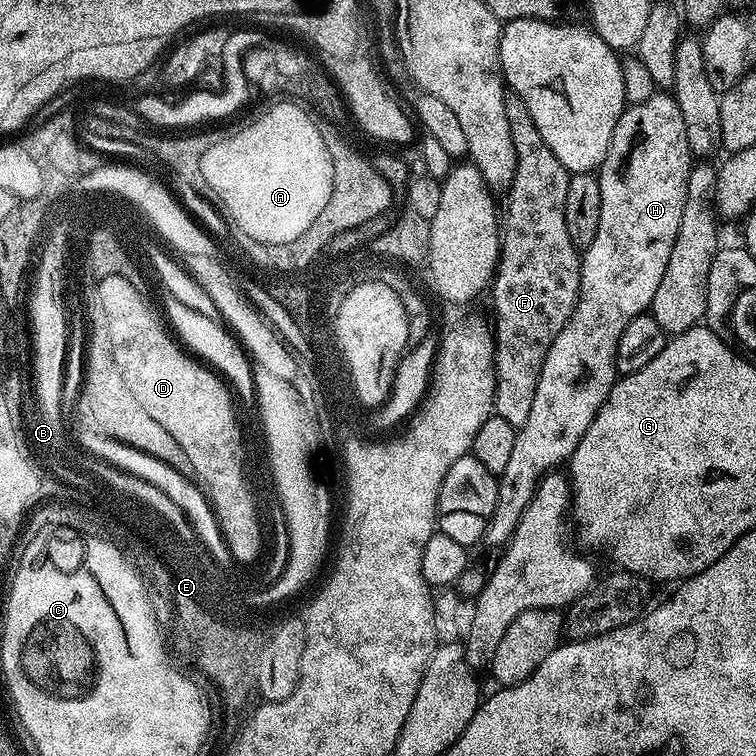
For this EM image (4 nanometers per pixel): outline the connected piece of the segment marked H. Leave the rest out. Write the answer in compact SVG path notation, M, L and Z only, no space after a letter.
M657 94L646 98L646 102L628 104L625 107L624 112L618 118L618 126L614 126L614 134L610 138L610 150L606 150L606 158L598 169L598 179L600 189L602 190L602 214L598 218L598 234L594 234L594 242L590 242L590 246L583 249L582 252L580 262L580 293L576 299L574 310L566 322L566 326L562 326L558 338L554 338L554 342L546 354L546 362L542 362L542 374L538 378L538 390L534 390L534 406L530 406L530 414L526 417L526 422L517 431L514 438L514 451L510 453L510 463L506 465L506 470L502 470L498 474L498 483L500 486L498 490L498 502L494 506L494 514L488 528L484 531L483 543L485 545L507 545L518 526L518 522L522 518L522 514L526 510L526 506L530 506L530 502L534 498L540 481L549 472L559 469L561 467L560 463L563 460L564 463L571 461L578 442L582 442L582 434L586 434L586 430L590 430L590 422L594 422L598 410L606 402L610 390L616 384L618 379L616 371L618 338L622 338L622 330L626 330L626 326L635 316L643 316L651 309L654 293L657 292L658 286L662 283L662 274L666 274L666 262L670 262L670 250L674 250L674 238L678 238L678 226L682 223L682 210L686 206L686 198L688 197L688 171L692 167L694 167L694 157L692 151L688 149L688 143L686 142L686 122L682 122L682 110L678 110L678 102L675 95Z

